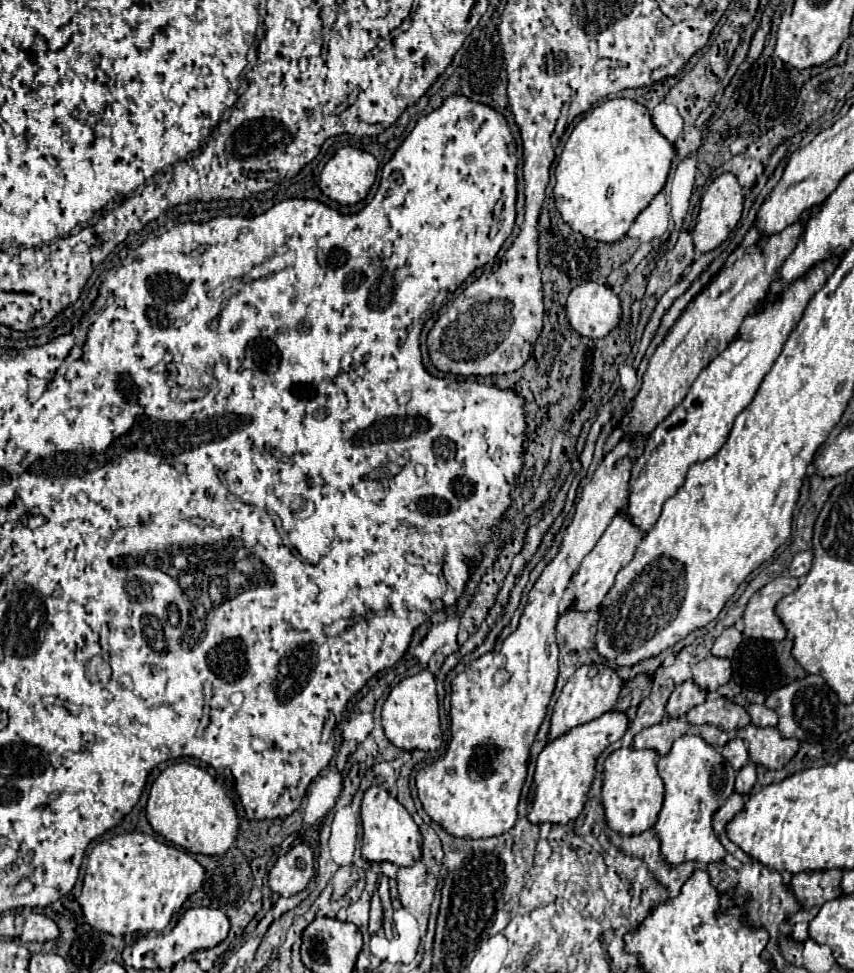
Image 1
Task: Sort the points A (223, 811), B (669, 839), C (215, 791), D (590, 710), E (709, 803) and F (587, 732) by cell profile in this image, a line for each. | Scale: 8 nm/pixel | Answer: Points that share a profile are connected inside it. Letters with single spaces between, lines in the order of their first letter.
A C
B E
D
F

